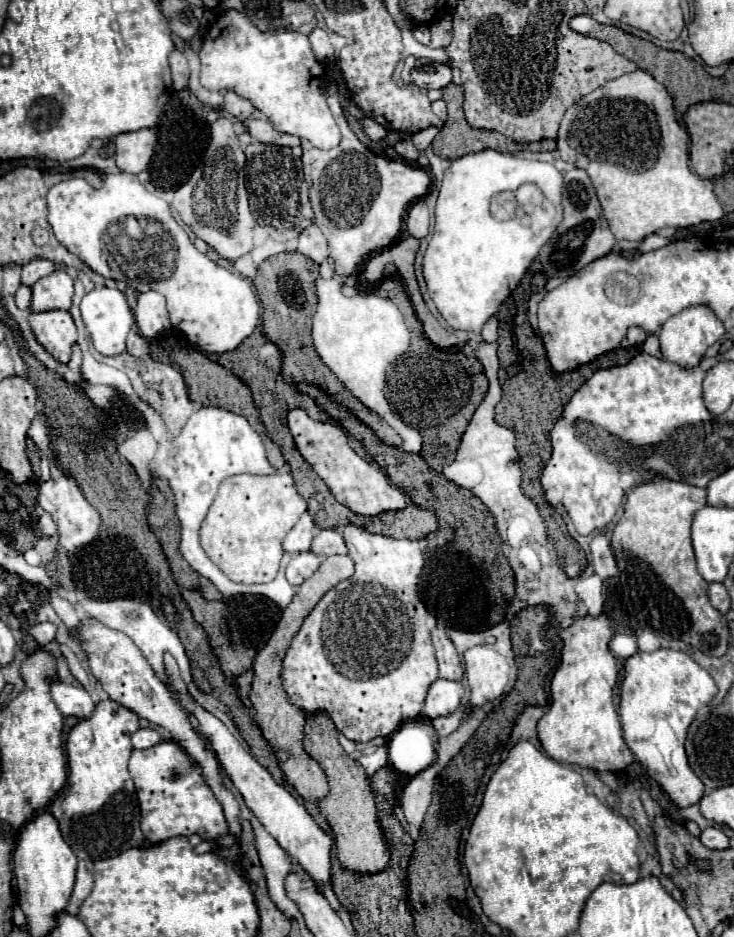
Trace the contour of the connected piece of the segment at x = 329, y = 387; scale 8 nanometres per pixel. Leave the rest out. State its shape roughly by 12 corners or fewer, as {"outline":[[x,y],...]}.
{"outline":[[279,253],[253,279],[287,383],[313,383],[393,447],[401,437],[319,359],[319,265]]}

